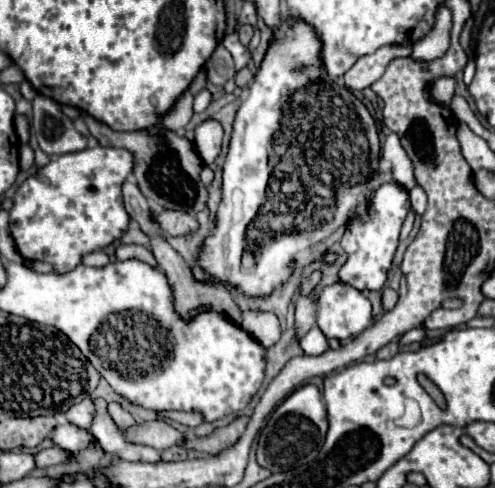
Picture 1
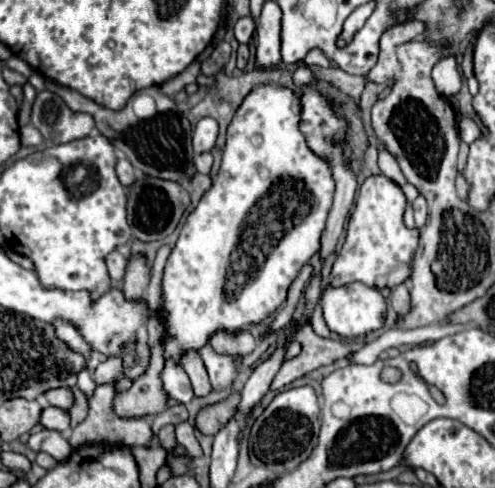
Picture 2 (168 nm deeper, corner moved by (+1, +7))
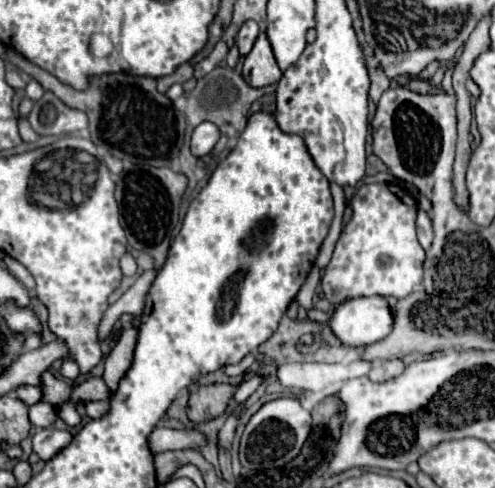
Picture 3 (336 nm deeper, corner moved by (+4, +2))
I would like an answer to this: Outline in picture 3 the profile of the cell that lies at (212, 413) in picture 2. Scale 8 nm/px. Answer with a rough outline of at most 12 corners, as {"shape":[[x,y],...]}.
{"shape":[[192,384],[188,418],[194,424],[224,414],[232,384]]}

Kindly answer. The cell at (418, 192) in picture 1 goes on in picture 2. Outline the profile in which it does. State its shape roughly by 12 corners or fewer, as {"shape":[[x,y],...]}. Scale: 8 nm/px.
{"shape":[[419,195],[413,203],[415,223],[421,229],[427,219],[427,201]]}

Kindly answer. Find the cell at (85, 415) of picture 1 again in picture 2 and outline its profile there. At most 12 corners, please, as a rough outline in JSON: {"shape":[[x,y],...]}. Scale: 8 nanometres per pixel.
{"shape":[[51,389],[45,397],[53,407],[69,411],[75,403],[71,389]]}

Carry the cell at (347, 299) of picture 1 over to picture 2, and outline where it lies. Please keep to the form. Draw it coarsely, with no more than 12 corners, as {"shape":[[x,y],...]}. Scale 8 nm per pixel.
{"shape":[[363,283],[327,287],[325,323],[355,339],[383,327],[387,305]]}

